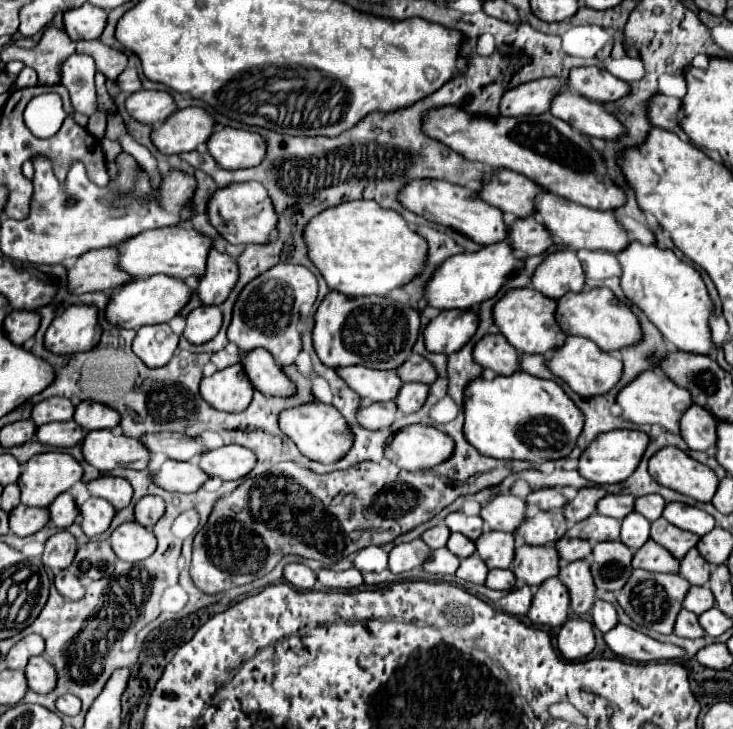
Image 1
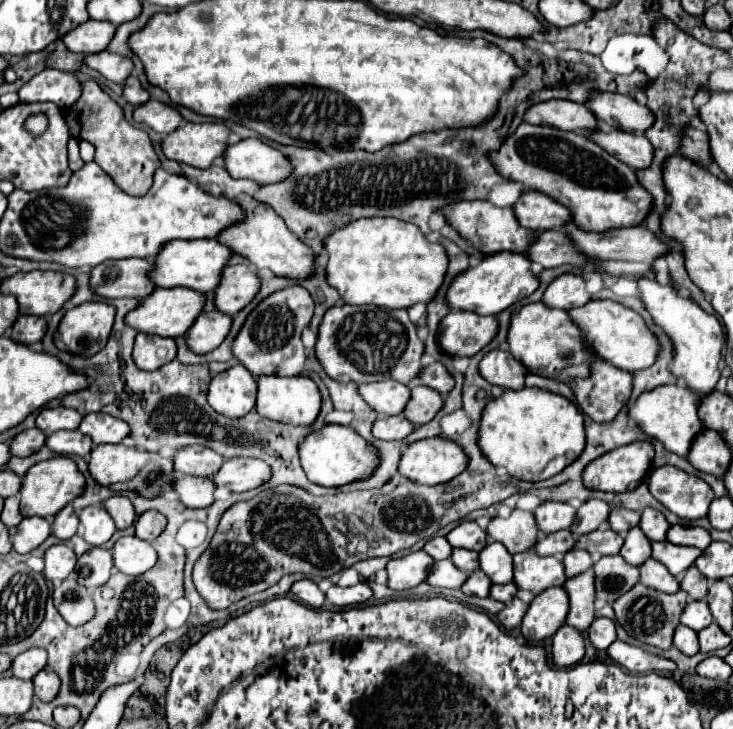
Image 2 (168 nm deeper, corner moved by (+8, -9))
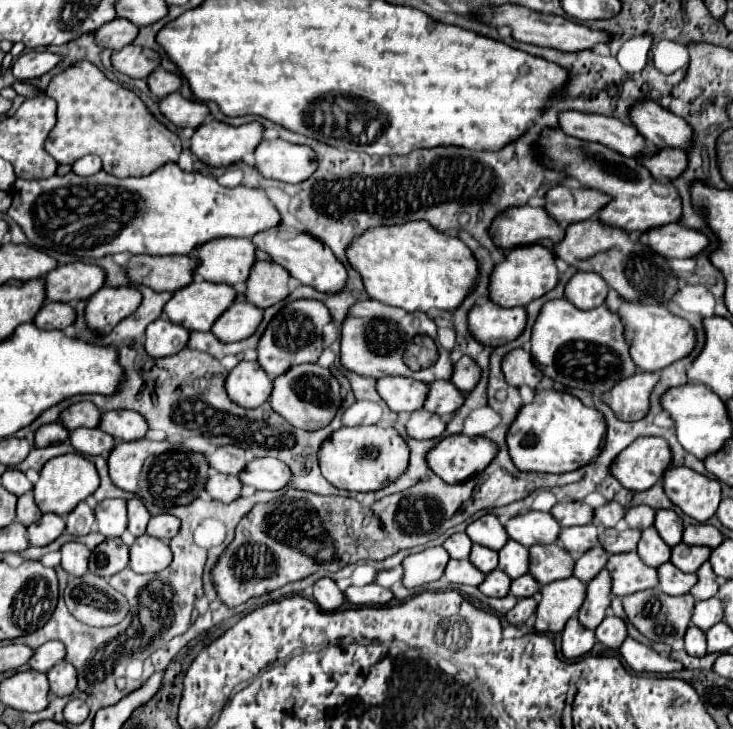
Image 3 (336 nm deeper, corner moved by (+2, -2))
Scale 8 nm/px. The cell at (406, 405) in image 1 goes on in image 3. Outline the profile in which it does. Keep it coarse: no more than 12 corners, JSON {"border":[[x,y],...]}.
{"border":[[451,381],[429,385],[425,409],[437,415],[455,413],[465,393]]}

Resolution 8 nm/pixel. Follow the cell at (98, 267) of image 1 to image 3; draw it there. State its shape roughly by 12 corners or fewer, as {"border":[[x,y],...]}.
{"border":[[135,255],[133,283],[179,291],[193,281],[189,255]]}

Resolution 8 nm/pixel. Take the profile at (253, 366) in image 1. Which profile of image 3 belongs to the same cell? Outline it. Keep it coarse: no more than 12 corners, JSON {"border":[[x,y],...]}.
{"border":[[297,365],[269,403],[293,427],[333,421],[341,385],[327,367]]}

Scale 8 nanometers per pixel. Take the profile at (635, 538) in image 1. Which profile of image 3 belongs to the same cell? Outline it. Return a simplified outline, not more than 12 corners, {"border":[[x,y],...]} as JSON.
{"border":[[655,527],[641,533],[637,553],[655,569],[671,559],[671,547]]}

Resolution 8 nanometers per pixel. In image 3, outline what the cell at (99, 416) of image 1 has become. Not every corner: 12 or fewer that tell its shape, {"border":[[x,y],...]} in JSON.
{"border":[[107,411],[99,429],[137,441],[149,425],[137,411]]}

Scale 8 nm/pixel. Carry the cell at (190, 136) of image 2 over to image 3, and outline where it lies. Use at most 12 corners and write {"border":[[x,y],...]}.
{"border":[[209,121],[191,151],[205,165],[229,167],[253,153],[263,125]]}

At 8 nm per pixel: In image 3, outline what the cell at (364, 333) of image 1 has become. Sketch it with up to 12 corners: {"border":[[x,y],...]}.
{"border":[[367,299],[349,309],[341,363],[365,377],[449,381],[453,361],[411,371],[415,335],[437,339],[427,313]]}

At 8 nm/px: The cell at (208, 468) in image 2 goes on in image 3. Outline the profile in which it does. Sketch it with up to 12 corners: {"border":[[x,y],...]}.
{"border":[[237,445],[217,447],[207,459],[225,475],[239,475],[249,463]]}

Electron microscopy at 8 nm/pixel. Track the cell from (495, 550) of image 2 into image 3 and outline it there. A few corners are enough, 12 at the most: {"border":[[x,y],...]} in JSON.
{"border":[[509,539],[499,569],[511,579],[529,571],[529,549]]}

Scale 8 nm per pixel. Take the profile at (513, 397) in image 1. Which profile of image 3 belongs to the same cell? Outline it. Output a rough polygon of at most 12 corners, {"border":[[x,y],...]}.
{"border":[[537,391],[507,443],[519,471],[569,473],[603,451],[605,417]]}

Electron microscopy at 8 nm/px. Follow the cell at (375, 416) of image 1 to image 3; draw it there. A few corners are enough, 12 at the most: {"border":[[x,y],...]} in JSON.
{"border":[[425,409],[411,413],[405,425],[413,439],[441,437],[445,421]]}

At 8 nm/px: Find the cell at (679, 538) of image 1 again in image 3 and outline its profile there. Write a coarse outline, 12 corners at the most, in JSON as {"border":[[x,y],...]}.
{"border":[[673,547],[671,563],[695,573],[711,555],[709,547]]}

